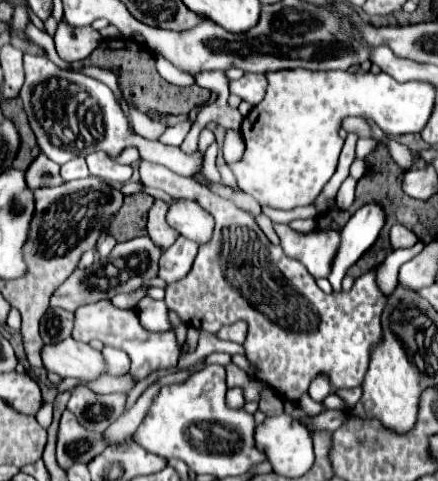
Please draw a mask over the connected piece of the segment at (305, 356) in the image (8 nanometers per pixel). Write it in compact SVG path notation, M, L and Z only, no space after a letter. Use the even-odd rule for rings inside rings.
M140 160L140 180L144 186L160 188L172 198L190 198L196 200L204 210L208 210L214 216L214 232L212 242L200 246L198 256L192 264L192 270L180 278L180 282L172 282L166 288L166 306L182 318L184 324L190 324L194 328L202 328L206 332L218 332L226 324L234 324L238 320L248 322L248 336L244 342L246 358L256 364L258 378L266 380L282 398L298 402L298 398L308 390L312 378L320 372L328 374L332 380L332 392L338 388L356 388L362 384L364 374L368 370L370 360L370 348L380 342L382 328L380 328L380 314L386 304L384 294L376 286L376 274L366 272L362 274L350 292L332 292L324 294L312 274L308 270L288 258L280 246L274 246L260 226L256 224L254 216L236 208L232 202L212 194L198 182L192 182L190 178L184 178L180 174L174 174L172 170L152 164L146 160Z

